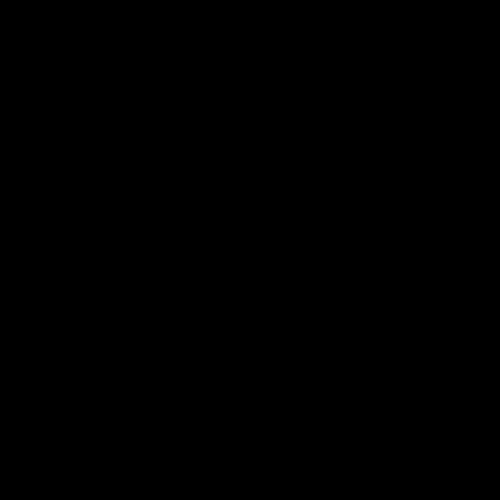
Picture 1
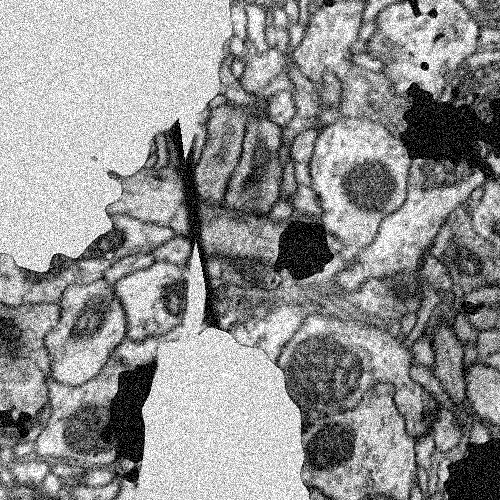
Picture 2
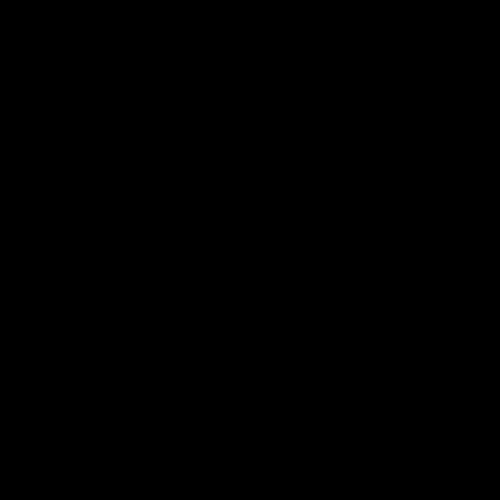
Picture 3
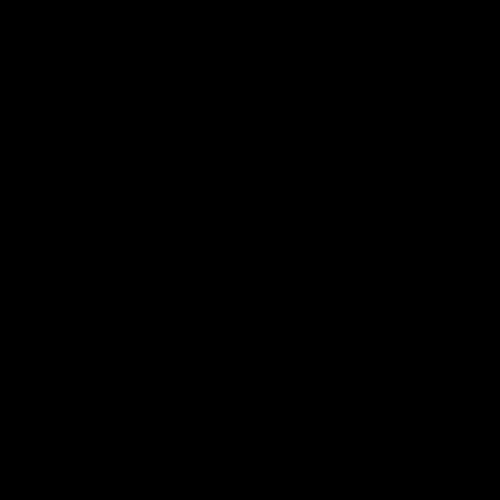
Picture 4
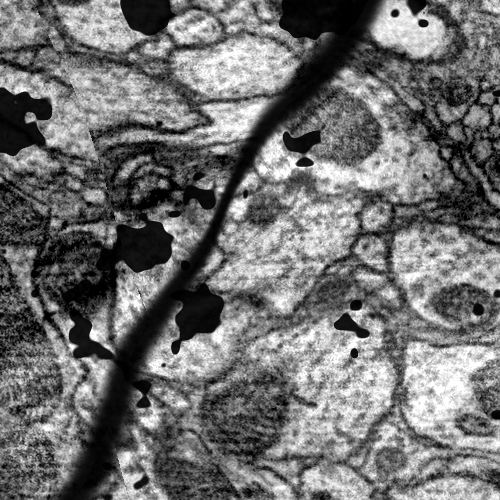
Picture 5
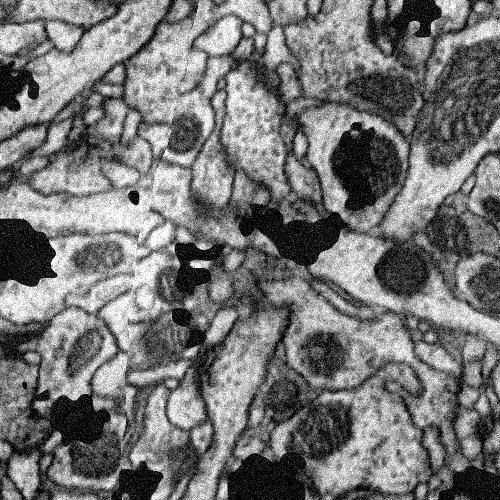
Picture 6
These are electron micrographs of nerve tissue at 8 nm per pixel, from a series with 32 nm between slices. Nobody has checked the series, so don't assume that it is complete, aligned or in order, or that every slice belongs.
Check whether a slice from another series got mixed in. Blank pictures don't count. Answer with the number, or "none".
5

